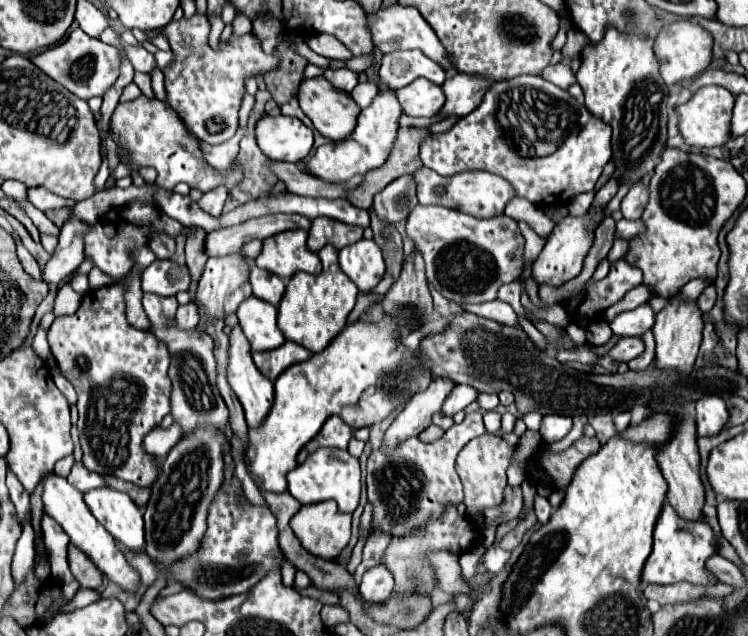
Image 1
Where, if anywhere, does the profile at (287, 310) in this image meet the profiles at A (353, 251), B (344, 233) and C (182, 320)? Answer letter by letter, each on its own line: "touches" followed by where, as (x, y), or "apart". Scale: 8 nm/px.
A: touches (346, 274)
B: touches (327, 244)
C: apart

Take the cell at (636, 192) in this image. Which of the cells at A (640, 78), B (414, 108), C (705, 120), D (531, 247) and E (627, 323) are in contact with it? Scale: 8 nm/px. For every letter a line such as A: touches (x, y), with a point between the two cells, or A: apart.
A: touches (638, 182)
B: apart
C: apart
D: apart
E: apart

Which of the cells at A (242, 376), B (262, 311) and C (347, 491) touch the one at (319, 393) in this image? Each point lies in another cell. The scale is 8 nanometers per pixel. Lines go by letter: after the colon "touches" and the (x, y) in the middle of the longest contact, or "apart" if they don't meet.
A: touches (269, 409)
B: apart
C: touches (286, 476)

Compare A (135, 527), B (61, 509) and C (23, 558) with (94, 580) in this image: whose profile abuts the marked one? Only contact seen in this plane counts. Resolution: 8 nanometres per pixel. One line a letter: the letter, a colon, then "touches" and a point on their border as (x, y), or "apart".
A: apart
B: touches (87, 556)
C: apart

